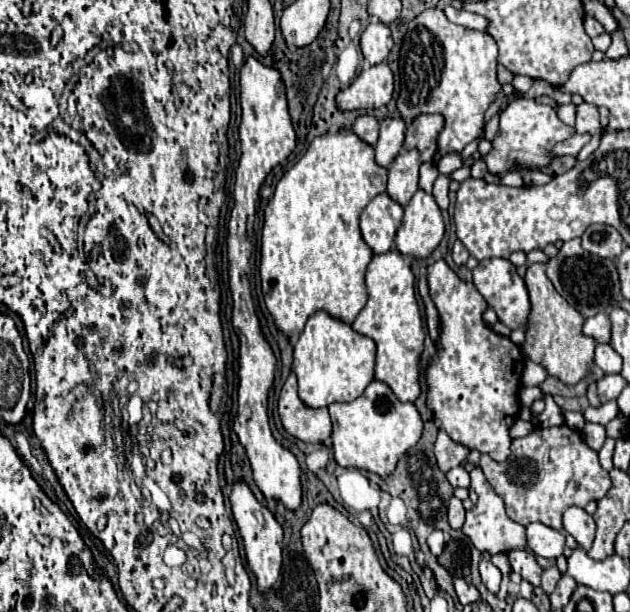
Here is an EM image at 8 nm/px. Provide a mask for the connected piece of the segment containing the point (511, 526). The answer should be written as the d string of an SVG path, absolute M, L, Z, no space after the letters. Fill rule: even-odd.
M473 467L471 469L471 489L479 495L479 501L475 505L473 511L467 511L467 519L463 525L463 533L473 541L473 545L479 551L489 551L491 555L497 553L509 553L513 549L523 549L527 545L525 541L525 527L511 521L505 513L505 505L501 501L501 497L497 497L497 493L493 493L491 485L487 483L481 467Z

